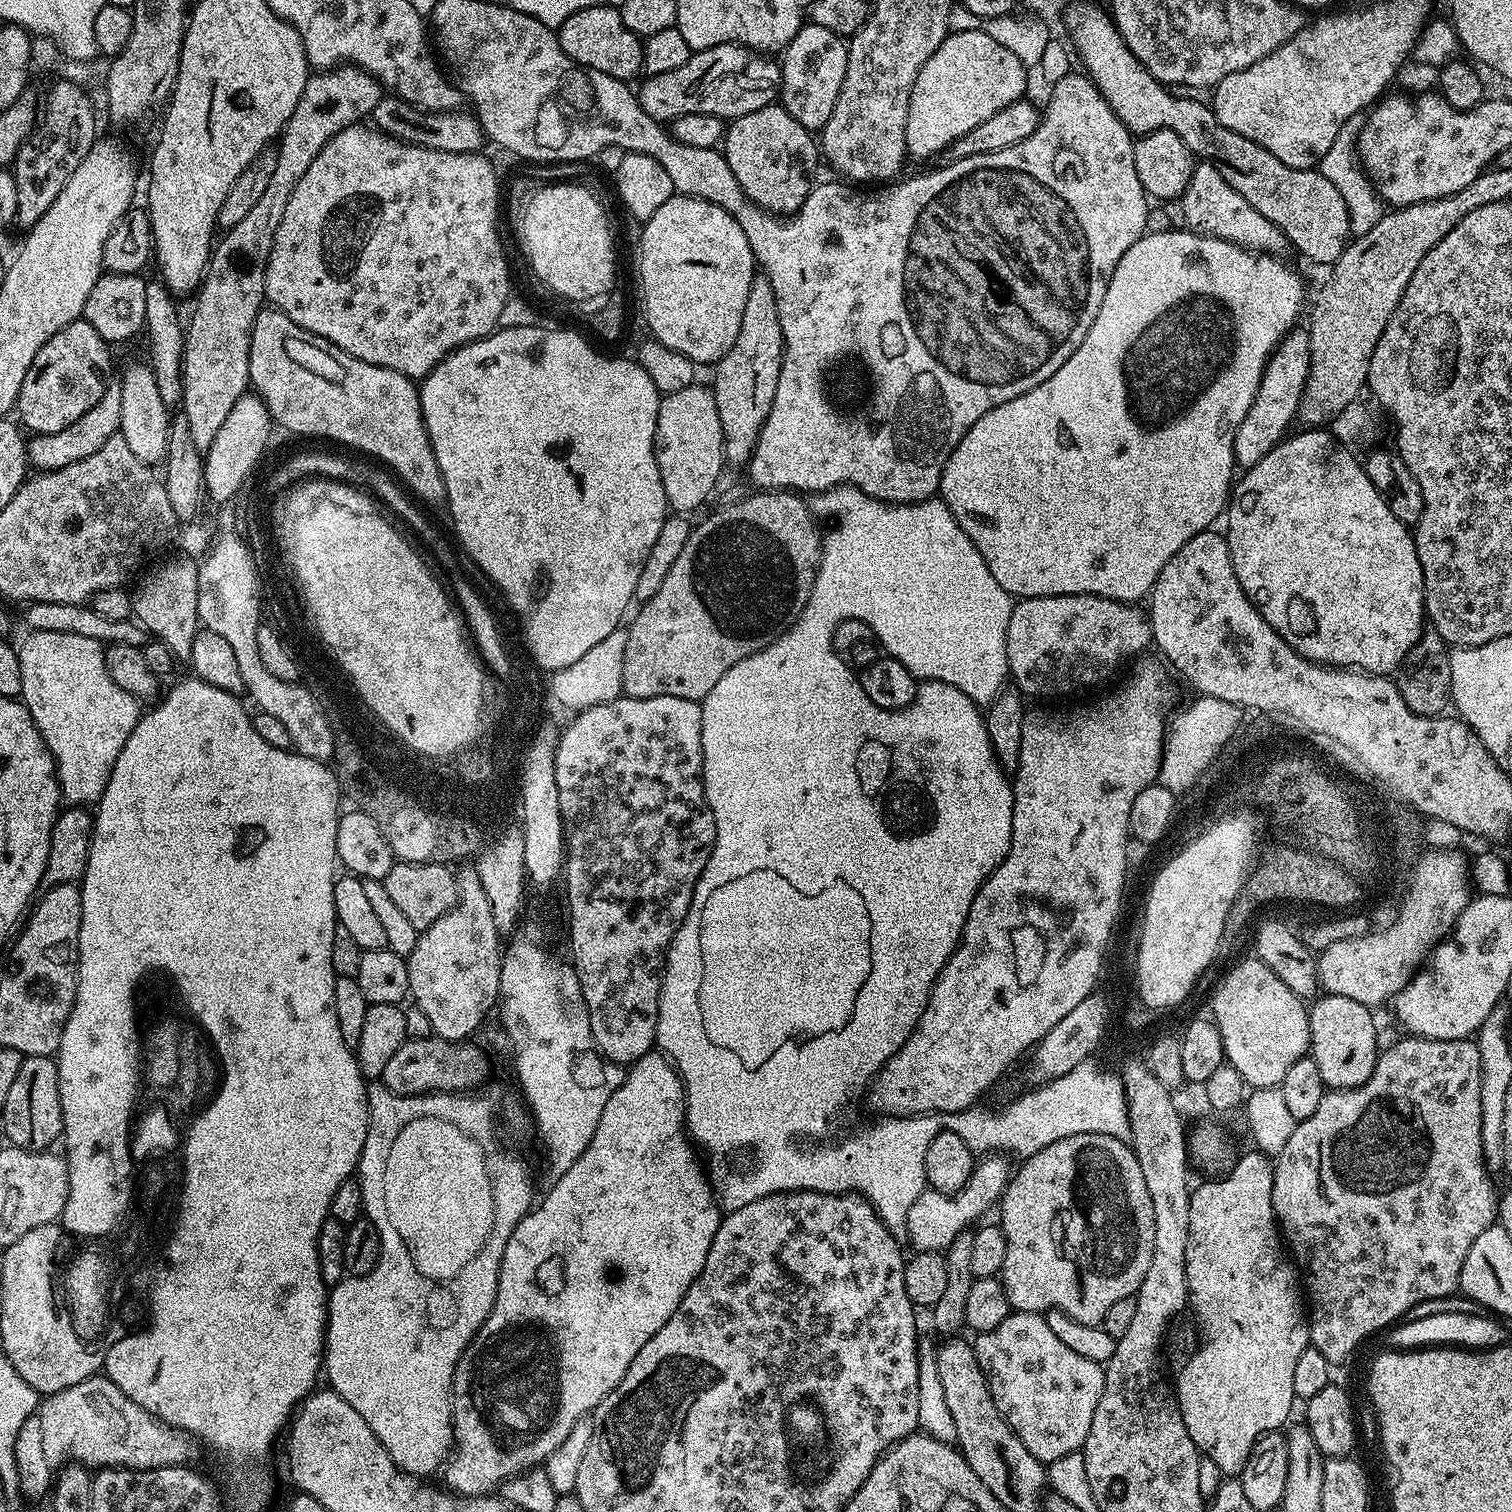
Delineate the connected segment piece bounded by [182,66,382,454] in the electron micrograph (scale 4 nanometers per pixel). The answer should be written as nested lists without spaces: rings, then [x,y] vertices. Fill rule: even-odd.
[[[355,66],[330,68],[309,75],[306,90],[302,90],[302,98],[298,106],[294,106],[294,114],[290,114],[278,137],[280,148],[275,149],[274,174],[265,192],[238,226],[227,229],[224,237],[221,235],[215,241],[204,279],[194,296],[196,305],[192,308],[192,317],[186,320],[184,330],[182,414],[190,426],[194,446],[198,446],[202,454],[207,453],[214,438],[218,438],[218,430],[222,430],[222,422],[226,422],[230,410],[234,410],[234,402],[249,391],[250,334],[266,304],[266,266],[274,246],[274,234],[278,226],[282,226],[282,214],[286,214],[286,202],[290,202],[294,186],[298,186],[302,174],[310,170],[310,162],[318,158],[332,134],[371,117],[381,95],[382,85],[376,76]]]

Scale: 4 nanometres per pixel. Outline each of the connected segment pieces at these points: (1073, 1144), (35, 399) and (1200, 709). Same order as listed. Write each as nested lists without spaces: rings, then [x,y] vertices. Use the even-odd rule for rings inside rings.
[[[1070,1134],[1066,1138],[1058,1138],[1058,1142],[1050,1142],[1050,1146],[1038,1150],[1021,1164],[1024,1165],[1017,1172],[1015,1169],[1011,1173],[998,1205],[998,1227],[1004,1231],[1006,1238],[1006,1260],[1002,1262],[998,1279],[1004,1283],[1010,1306],[1018,1312],[1047,1314],[1055,1310],[1086,1326],[1103,1325],[1106,1313],[1110,1311],[1110,1306],[1114,1306],[1114,1302],[1135,1296],[1142,1286],[1142,1278],[1146,1278],[1150,1258],[1154,1258],[1154,1206],[1150,1203],[1150,1190],[1146,1190],[1146,1178],[1142,1178],[1142,1166],[1138,1166],[1138,1158],[1125,1141],[1110,1134]]]
[[[83,318],[58,330],[58,334],[45,342],[38,354],[34,354],[34,362],[30,362],[26,378],[22,378],[22,390],[15,407],[15,411],[20,412],[19,423],[29,433],[45,436],[66,430],[66,426],[78,422],[78,418],[82,418],[82,414],[102,398],[106,387],[104,379],[112,364],[108,352],[111,352],[110,345]]]
[[[1197,695],[1193,704],[1188,704],[1176,717],[1169,719],[1166,724],[1164,738],[1164,756],[1160,760],[1159,783],[1169,788],[1173,794],[1187,793],[1201,775],[1203,775],[1216,757],[1227,744],[1227,740],[1242,727],[1242,710],[1234,702],[1222,702],[1222,698],[1210,698]]]

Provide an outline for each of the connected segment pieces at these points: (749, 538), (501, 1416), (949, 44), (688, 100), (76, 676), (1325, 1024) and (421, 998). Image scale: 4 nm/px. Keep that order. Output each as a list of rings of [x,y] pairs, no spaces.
[[[756,490],[753,496],[744,496],[717,512],[712,512],[699,525],[693,527],[690,538],[686,538],[686,546],[682,546],[682,554],[678,554],[674,566],[670,566],[670,574],[662,581],[662,587],[654,598],[643,601],[639,605],[640,613],[632,620],[632,625],[626,628],[626,650],[624,651],[624,665],[622,666],[623,695],[634,698],[686,698],[687,700],[703,701],[704,697],[718,686],[718,678],[730,670],[730,666],[742,664],[746,658],[759,654],[770,642],[781,639],[791,624],[801,619],[800,611],[809,607],[814,596],[812,583],[816,577],[816,567],[820,564],[820,545],[822,532],[814,519],[812,509],[806,503],[803,495],[792,490]]]
[[[656,1050],[638,1058],[625,1072],[628,1073],[624,1081],[613,1087],[606,1106],[602,1106],[602,1118],[598,1118],[590,1146],[582,1150],[578,1162],[574,1162],[574,1166],[562,1174],[562,1178],[551,1181],[549,1188],[552,1189],[541,1200],[539,1197],[535,1207],[520,1219],[518,1226],[514,1226],[514,1234],[510,1234],[510,1242],[506,1242],[506,1250],[502,1254],[494,1306],[456,1363],[452,1379],[454,1451],[443,1465],[442,1477],[443,1487],[457,1496],[475,1498],[495,1493],[505,1480],[543,1465],[548,1456],[554,1454],[562,1442],[566,1442],[566,1434],[574,1430],[574,1422],[595,1412],[602,1398],[606,1398],[606,1394],[610,1394],[610,1390],[622,1382],[638,1350],[642,1350],[642,1346],[646,1346],[646,1342],[650,1342],[650,1338],[654,1338],[654,1334],[658,1334],[658,1330],[670,1322],[670,1314],[678,1310],[678,1302],[682,1302],[686,1290],[690,1290],[694,1278],[698,1278],[698,1274],[702,1274],[702,1266],[706,1266],[706,1254],[710,1254],[714,1234],[722,1219],[722,1209],[712,1190],[709,1173],[700,1169],[696,1161],[697,1149],[686,1135],[684,1082],[675,1067]]]
[[[974,30],[949,31],[947,38],[926,58],[910,90],[906,118],[906,146],[909,157],[924,160],[943,153],[978,122],[986,122],[1006,106],[1025,95],[1029,69],[1006,46],[994,42],[990,34]]]
[[[719,44],[701,52],[693,51],[686,66],[678,66],[678,70],[669,70],[666,74],[650,76],[640,82],[640,105],[646,114],[650,114],[650,118],[671,122],[682,118],[682,114],[710,114],[719,120],[731,122],[742,118],[742,114],[754,114],[754,110],[762,110],[762,106],[777,103],[780,94],[780,65],[771,55],[753,52],[740,44]]]
[[[46,630],[45,632],[29,631],[27,635],[24,645],[19,645],[18,648],[20,669],[22,670],[22,690],[20,691],[22,703],[28,707],[28,713],[32,716],[32,721],[38,726],[46,746],[52,751],[52,756],[56,760],[56,776],[60,780],[61,797],[72,806],[95,805],[99,801],[100,795],[106,790],[106,782],[114,770],[114,762],[118,762],[118,754],[122,754],[122,746],[126,746],[126,738],[130,738],[134,726],[140,721],[142,708],[136,705],[139,704],[137,697],[132,696],[126,690],[122,690],[114,682],[114,678],[110,678],[104,661],[105,645],[101,644],[99,640],[82,638],[79,634],[54,634],[51,630]]]
[[[1324,994],[1311,1001],[1308,1008],[1310,1055],[1314,1062],[1318,1062],[1325,1089],[1357,1088],[1374,1074],[1378,1023],[1372,1016],[1375,1016],[1373,1009],[1362,1006],[1362,1002],[1354,1002],[1354,998]]]
[[[468,866],[458,872],[456,905],[420,933],[414,950],[406,959],[411,1003],[426,1014],[432,1036],[457,1042],[472,1038],[488,1011],[497,1007],[502,959],[502,934],[494,926],[490,898],[486,898],[486,890],[482,890],[475,867]]]

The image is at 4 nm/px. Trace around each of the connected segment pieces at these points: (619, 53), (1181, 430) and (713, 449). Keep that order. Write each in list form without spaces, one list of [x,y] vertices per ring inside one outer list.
[[[605,2],[602,6],[583,8],[570,14],[570,18],[562,22],[558,35],[565,54],[582,66],[602,70],[602,74],[610,74],[610,78],[625,82],[631,81],[631,76],[641,75],[644,66],[644,45],[641,37],[633,34],[624,25],[619,7],[612,5],[611,8],[611,3]]]
[[[1191,230],[1176,232],[1148,232],[1140,237],[1114,270],[1106,298],[1098,310],[1098,318],[1090,326],[1084,341],[1066,358],[1066,362],[1046,382],[1034,386],[1026,394],[1002,406],[994,406],[954,446],[948,455],[940,479],[939,499],[946,502],[950,514],[962,526],[962,530],[974,542],[982,554],[986,566],[998,580],[998,586],[1013,598],[1029,596],[1092,595],[1118,603],[1135,605],[1151,593],[1158,574],[1190,538],[1207,532],[1216,519],[1221,519],[1230,493],[1234,487],[1232,468],[1237,467],[1234,458],[1234,438],[1242,418],[1254,406],[1258,386],[1262,382],[1268,357],[1280,341],[1297,327],[1300,311],[1304,308],[1304,280],[1284,260],[1276,260],[1272,254],[1257,254],[1213,236],[1202,236]]]
[[[697,382],[686,390],[674,390],[661,399],[656,423],[656,461],[668,507],[676,514],[689,514],[708,500],[720,480],[724,463],[724,435],[718,422],[718,406],[711,387]]]

